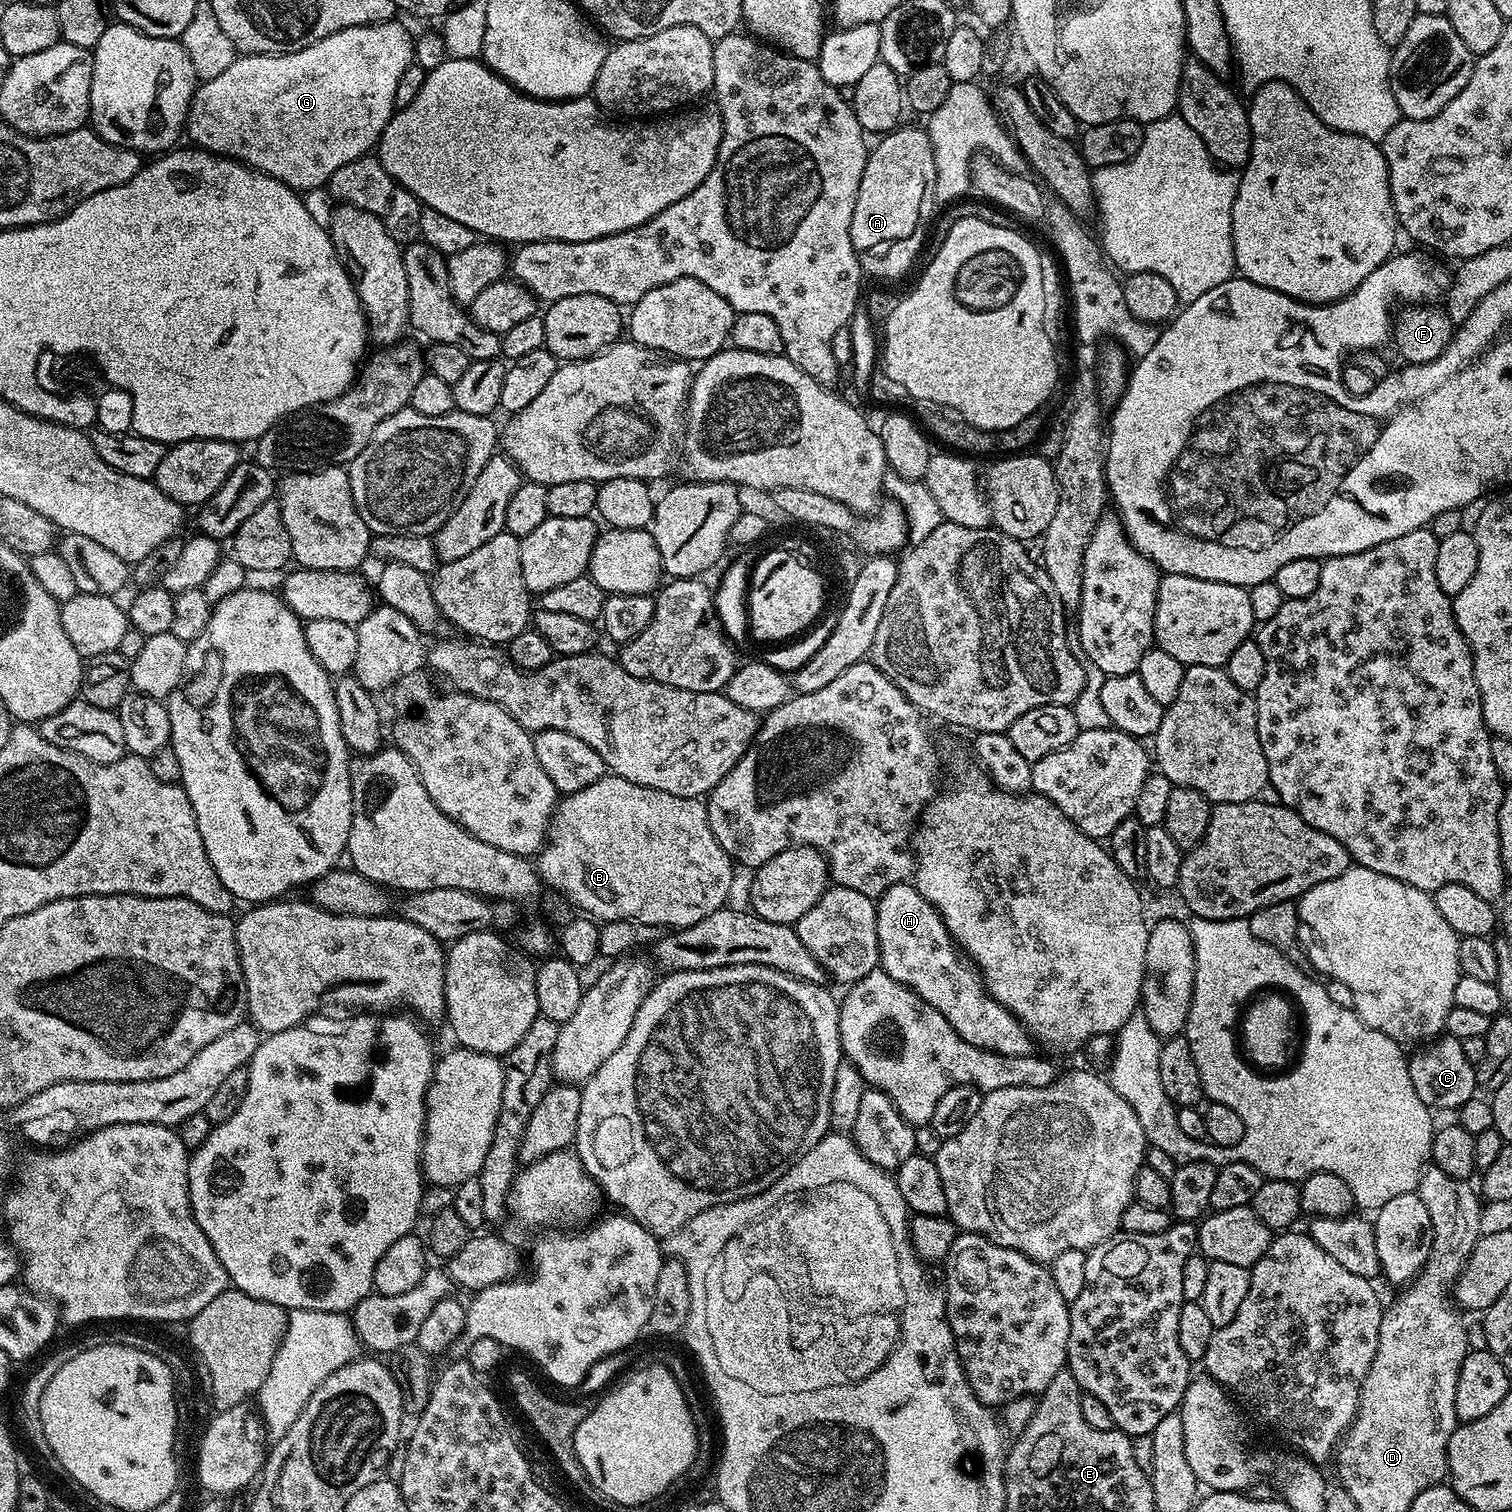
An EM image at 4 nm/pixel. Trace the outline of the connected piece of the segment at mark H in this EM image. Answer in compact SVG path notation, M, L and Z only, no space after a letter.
M905 882L890 886L890 890L883 892L876 900L876 921L878 922L878 950L880 951L879 967L883 968L890 978L902 982L918 998L930 1002L954 1030L958 1030L958 1038L966 1038L970 1046L978 1046L982 1050L990 1050L994 1054L1003 1056L1030 1056L1034 1052L1034 1041L1029 1036L1018 1017L1003 1006L988 993L984 981L980 979L979 971L971 963L966 962L956 946L956 941L946 930L944 919L940 917L934 906L918 894L915 883Z

